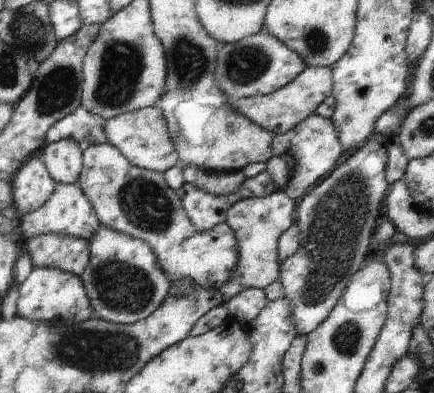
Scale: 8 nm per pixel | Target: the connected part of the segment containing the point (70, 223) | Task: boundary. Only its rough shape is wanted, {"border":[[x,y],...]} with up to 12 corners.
{"border":[[56,183],[42,208],[20,217],[26,240],[100,228],[77,183]]}

